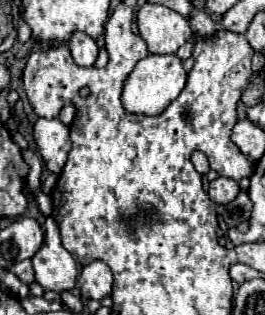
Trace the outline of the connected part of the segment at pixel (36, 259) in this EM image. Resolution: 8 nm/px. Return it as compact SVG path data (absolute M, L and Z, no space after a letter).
M53 217L45 221L45 241L41 249L33 255L35 281L45 291L69 291L75 287L77 261L61 245L59 227Z

